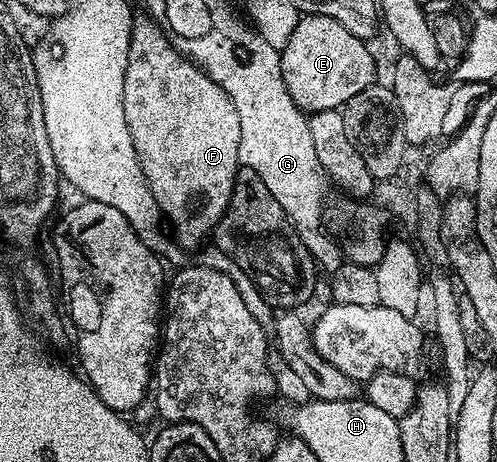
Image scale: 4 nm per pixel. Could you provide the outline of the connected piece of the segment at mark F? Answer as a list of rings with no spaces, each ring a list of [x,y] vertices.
[[[143,17],[135,20],[130,30],[130,47],[124,50],[124,120],[146,178],[146,187],[156,196],[156,204],[162,210],[174,241],[183,250],[193,252],[213,235],[216,224],[226,214],[234,177],[240,169],[240,116],[236,116],[236,104],[232,104],[228,92],[181,54],[153,17]]]

